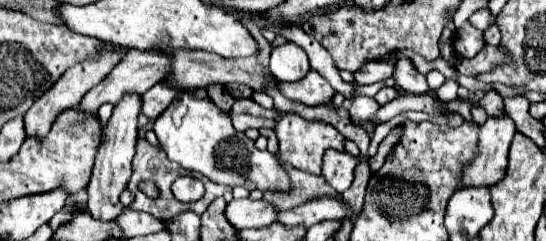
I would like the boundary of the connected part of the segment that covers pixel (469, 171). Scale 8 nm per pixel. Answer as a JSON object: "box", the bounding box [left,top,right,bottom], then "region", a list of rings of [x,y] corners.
{"box":[458,116,516,188],"region":[[[510,116],[488,118],[478,132],[478,154],[462,170],[458,188],[468,186],[494,186],[506,176],[508,148],[516,128]]]}

